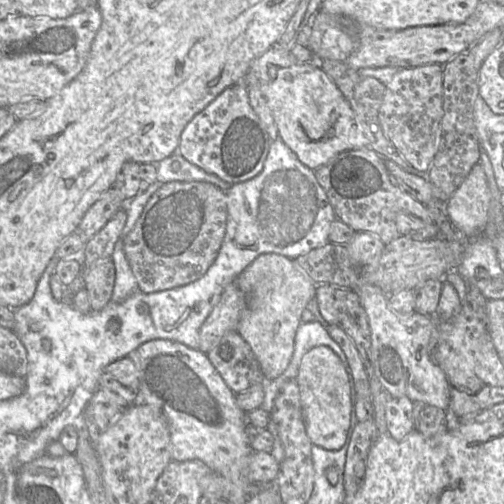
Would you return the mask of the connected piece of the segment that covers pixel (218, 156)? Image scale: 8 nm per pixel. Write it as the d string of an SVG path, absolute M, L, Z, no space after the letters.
M237 83L192 118L181 134L177 152L205 172L236 184L263 170L270 146L268 131L250 104L248 88L244 83Z

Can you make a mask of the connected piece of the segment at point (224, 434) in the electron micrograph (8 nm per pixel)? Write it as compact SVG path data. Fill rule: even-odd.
M154 339L140 345L130 357L138 371L139 390L135 404L154 407L170 432L171 458L174 461L200 460L214 473L221 475L239 488L247 488L249 459L254 452L251 437L244 426L245 412L237 403L236 394L228 387L219 372L199 349L167 339Z

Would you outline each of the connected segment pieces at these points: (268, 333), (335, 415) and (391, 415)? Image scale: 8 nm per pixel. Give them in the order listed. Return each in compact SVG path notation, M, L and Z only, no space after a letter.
M279 254L259 255L236 279L246 297L246 309L237 332L249 344L266 381L279 377L288 367L294 351L296 331L317 285L290 258Z
M317 346L304 354L296 382L306 433L312 444L326 450L340 450L346 441L356 399L350 370L348 373L339 357L329 347Z
M391 397L386 405L387 433L395 440L405 439L414 430L414 402L407 397Z

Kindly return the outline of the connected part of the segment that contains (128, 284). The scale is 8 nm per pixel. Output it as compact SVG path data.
M119 237L111 256L116 276L110 301L115 303L123 302L138 290L137 280L124 252L124 239L125 237Z

